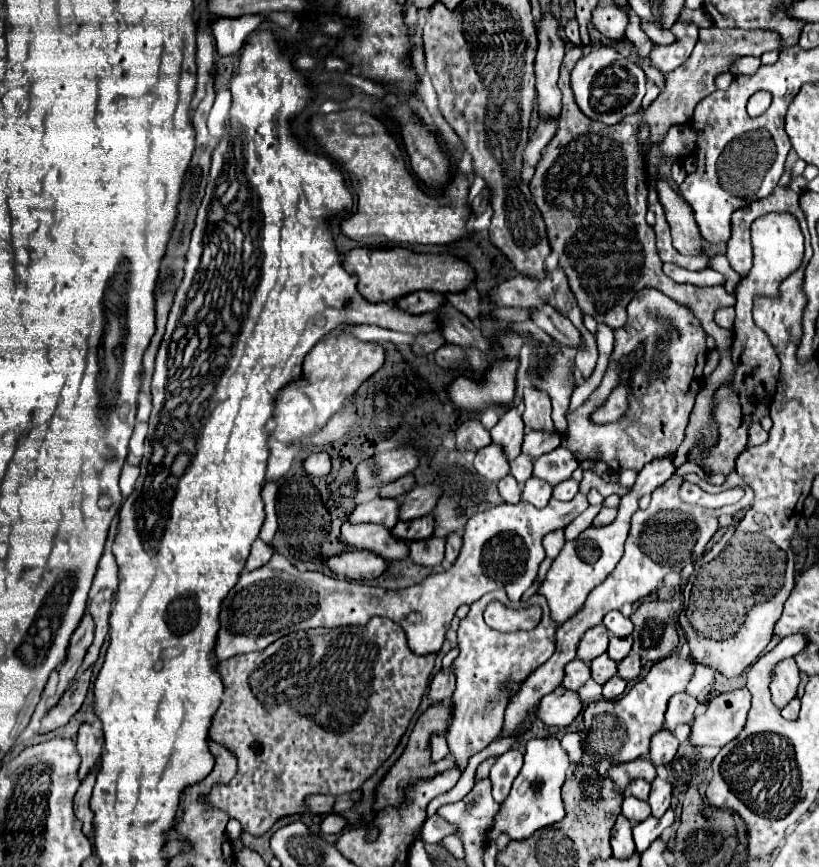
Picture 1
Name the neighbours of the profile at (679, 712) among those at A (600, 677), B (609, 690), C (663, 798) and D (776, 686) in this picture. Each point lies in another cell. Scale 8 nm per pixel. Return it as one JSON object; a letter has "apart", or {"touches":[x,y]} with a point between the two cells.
{"A":"apart","B":"apart","C":"apart","D":"apart"}

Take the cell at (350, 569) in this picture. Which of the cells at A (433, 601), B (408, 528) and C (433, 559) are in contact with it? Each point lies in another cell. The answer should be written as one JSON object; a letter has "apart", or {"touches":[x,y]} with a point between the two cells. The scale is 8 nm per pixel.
{"A":{"touches":[347,578]},"B":"apart","C":"apart"}

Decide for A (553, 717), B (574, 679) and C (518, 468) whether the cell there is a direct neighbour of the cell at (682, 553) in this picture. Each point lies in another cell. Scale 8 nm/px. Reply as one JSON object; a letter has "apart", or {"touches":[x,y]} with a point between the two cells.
{"A":{"touches":[545,695]},"B":{"touches":[564,669]},"C":"apart"}

